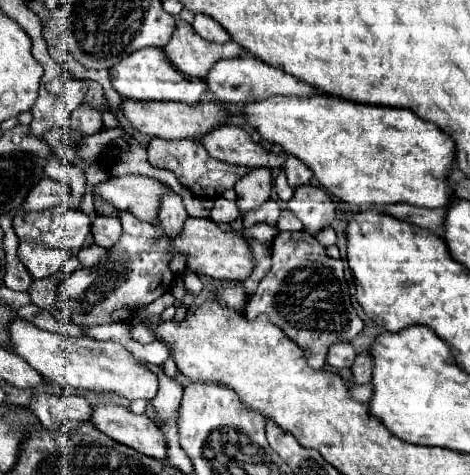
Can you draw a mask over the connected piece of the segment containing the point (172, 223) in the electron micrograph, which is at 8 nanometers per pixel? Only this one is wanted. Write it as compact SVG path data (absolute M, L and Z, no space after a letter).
M167 188L165 196L161 198L161 212L159 212L161 228L165 230L165 234L169 238L173 238L181 232L181 228L183 228L181 224L185 224L185 220L187 220L187 212L181 202L181 196L177 192L173 192L171 188Z

